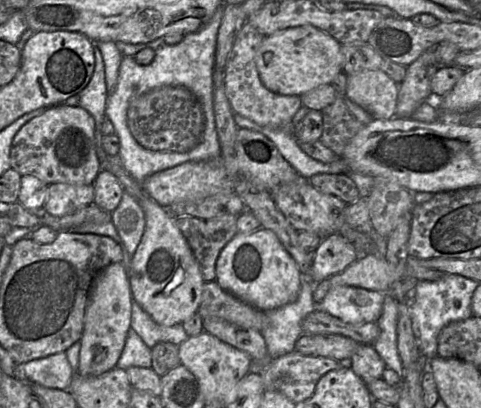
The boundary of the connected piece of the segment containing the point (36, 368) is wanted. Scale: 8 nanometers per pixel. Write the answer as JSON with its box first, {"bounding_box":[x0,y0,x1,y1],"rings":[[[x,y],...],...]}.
{"bounding_box":[18,352,73,390],"rings":[[[65,352],[18,364],[19,376],[47,388],[69,390],[73,369]]]}

